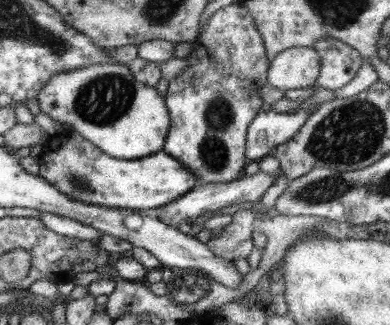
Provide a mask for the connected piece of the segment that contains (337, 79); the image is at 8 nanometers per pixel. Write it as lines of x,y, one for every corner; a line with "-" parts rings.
324,36
316,51
321,55
321,74
317,85
335,91
343,88
361,68
362,54
352,45

